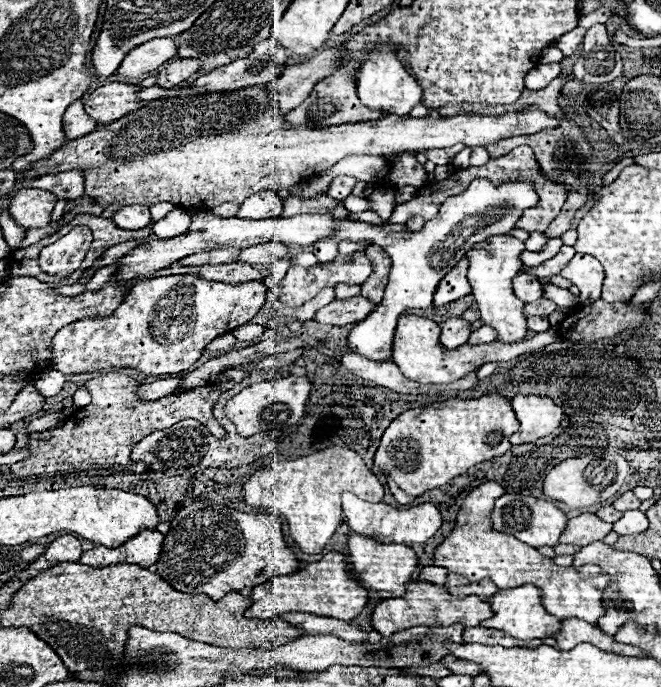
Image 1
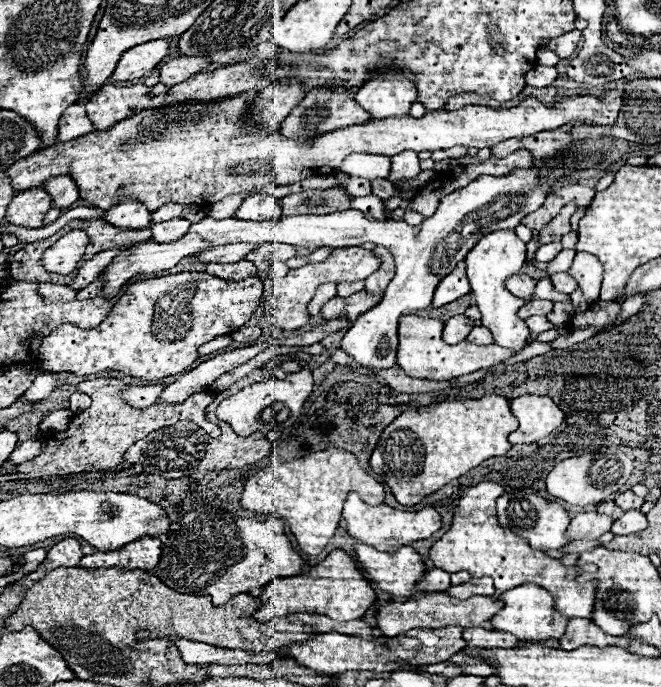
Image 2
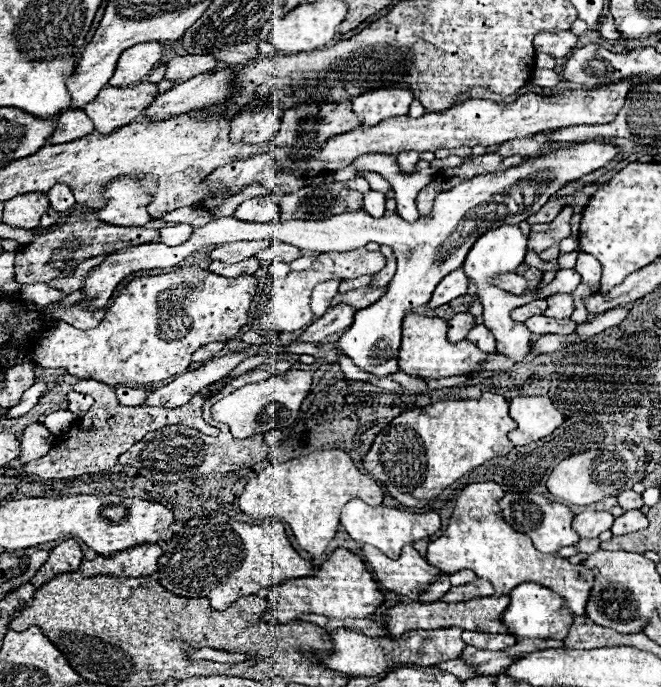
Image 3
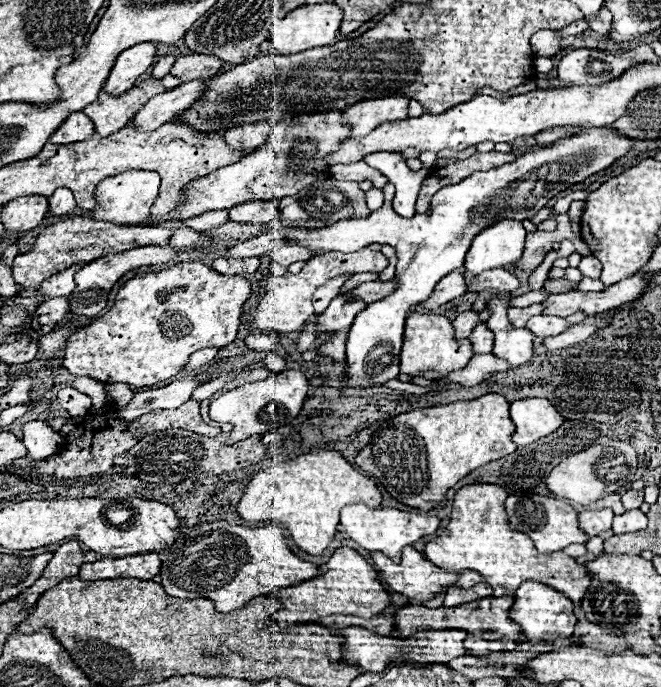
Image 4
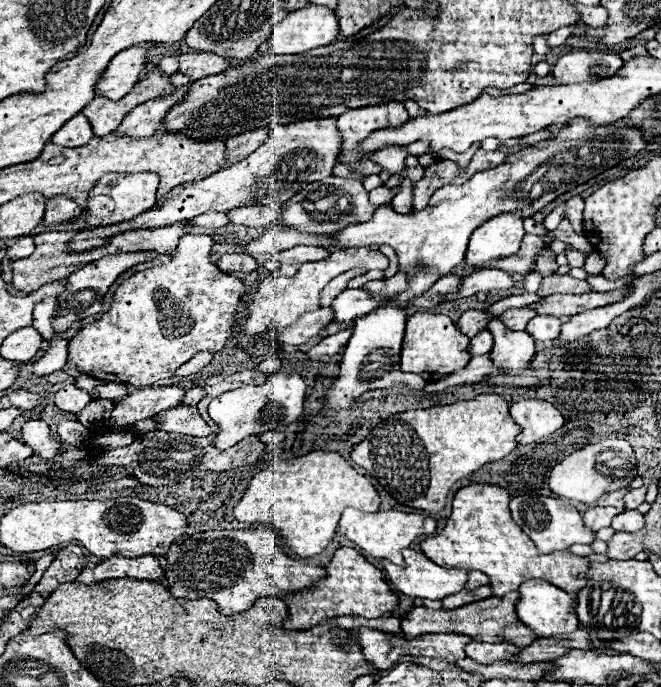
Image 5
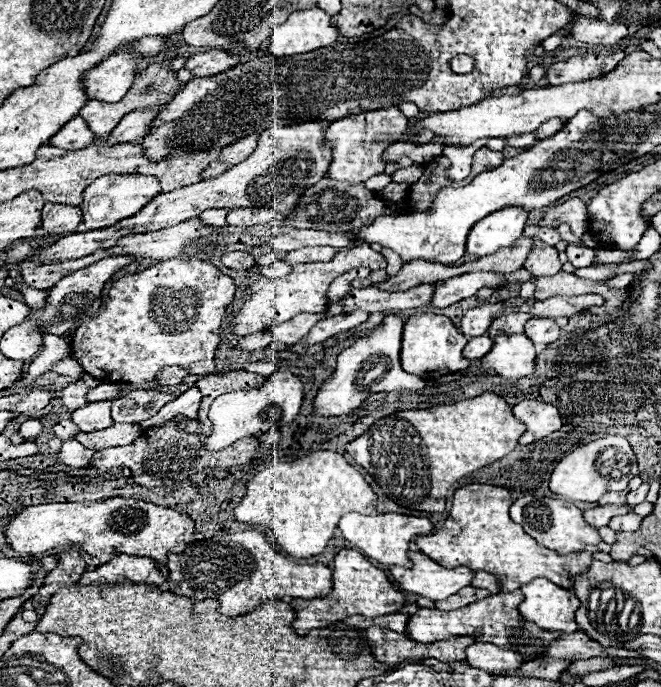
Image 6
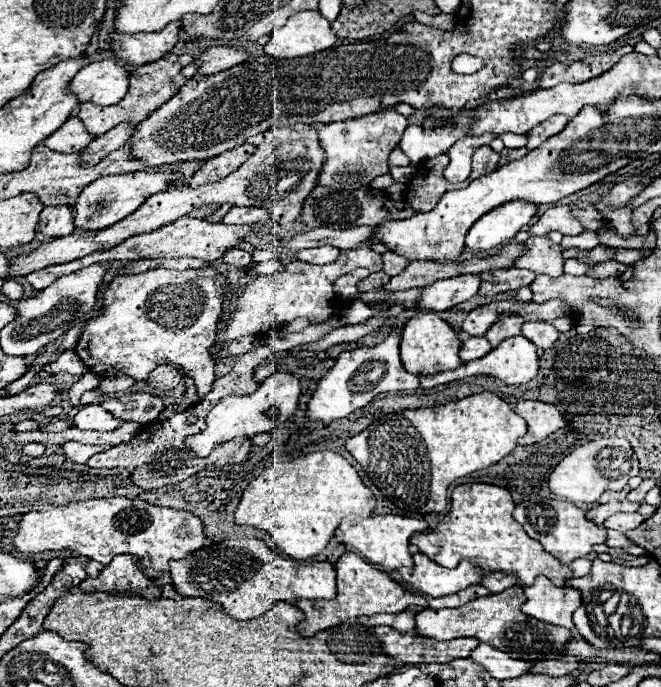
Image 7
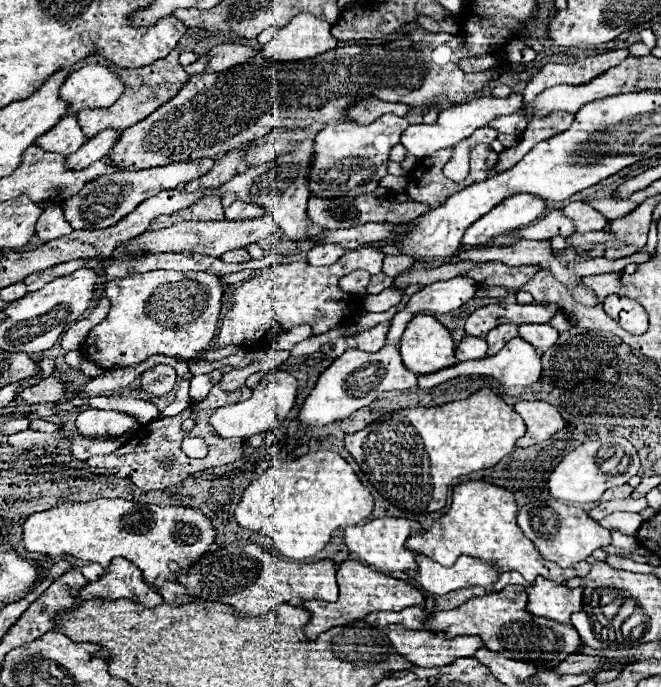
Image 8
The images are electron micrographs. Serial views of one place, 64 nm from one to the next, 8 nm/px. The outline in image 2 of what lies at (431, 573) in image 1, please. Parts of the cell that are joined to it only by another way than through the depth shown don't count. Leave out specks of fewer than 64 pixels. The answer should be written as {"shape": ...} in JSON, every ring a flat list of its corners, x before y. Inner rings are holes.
{"shape":[[437,568,429,569,418,582,416,589,423,593,446,591,451,586,450,573]]}

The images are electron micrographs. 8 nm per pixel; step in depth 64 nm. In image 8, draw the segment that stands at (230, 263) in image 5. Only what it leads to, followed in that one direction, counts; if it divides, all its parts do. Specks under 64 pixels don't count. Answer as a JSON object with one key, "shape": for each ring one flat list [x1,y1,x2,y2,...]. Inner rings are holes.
{"shape":[[244,248,224,252,220,258,222,258,224,262,248,262,248,260,252,260,252,256,250,256,250,254,248,254]]}

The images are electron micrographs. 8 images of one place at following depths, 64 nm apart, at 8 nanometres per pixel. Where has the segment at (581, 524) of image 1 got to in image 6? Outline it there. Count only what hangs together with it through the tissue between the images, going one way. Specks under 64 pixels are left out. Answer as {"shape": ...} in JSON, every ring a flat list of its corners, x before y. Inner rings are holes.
{"shape":[[606,504,606,506,596,506,592,510,584,512,584,520,594,526,594,528,602,528,610,522,612,516,620,516,620,514,628,514,632,510,632,506,624,504,624,506,616,506,616,504]]}

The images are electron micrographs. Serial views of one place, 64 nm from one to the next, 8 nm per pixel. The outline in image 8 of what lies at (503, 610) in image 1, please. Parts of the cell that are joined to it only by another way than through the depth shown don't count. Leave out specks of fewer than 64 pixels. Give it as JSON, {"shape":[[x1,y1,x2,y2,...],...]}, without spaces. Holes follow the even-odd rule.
{"shape":[[536,578,532,586,526,588,530,614,550,618,562,624,570,624,570,616,580,612,582,606,582,588,560,586,546,578]]}

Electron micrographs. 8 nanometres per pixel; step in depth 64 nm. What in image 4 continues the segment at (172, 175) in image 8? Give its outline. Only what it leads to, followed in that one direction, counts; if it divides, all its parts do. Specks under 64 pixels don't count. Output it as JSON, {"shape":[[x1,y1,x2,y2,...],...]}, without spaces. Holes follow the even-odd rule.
{"shape":[[124,172,112,178,100,180,94,190,96,208,92,210,94,220,104,220,112,224,136,224,150,216,150,208,158,196,160,176,156,172]]}

